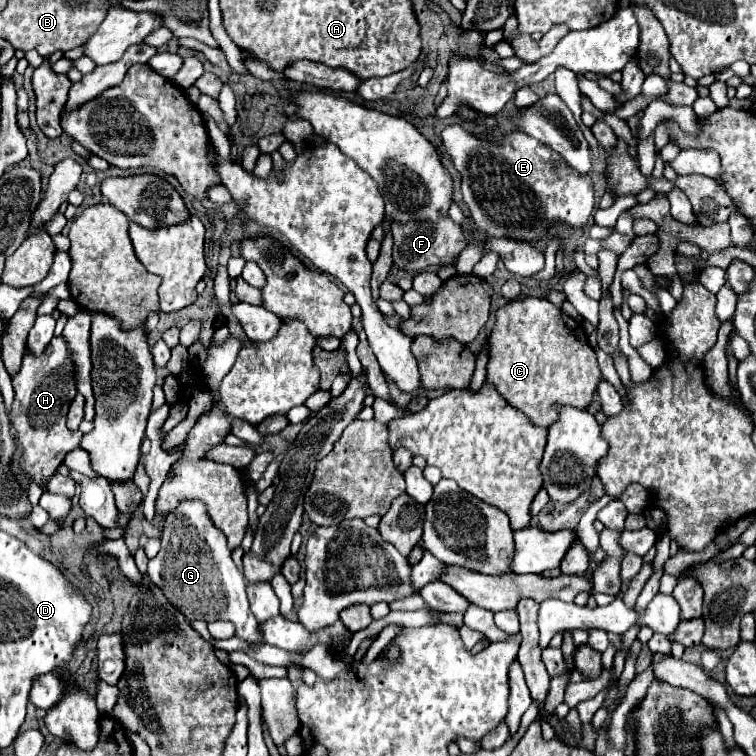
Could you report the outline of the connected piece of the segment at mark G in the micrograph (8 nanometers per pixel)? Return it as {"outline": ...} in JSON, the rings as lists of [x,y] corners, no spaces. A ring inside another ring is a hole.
{"outline":[[[179,502],[179,506],[167,514],[163,520],[161,550],[149,560],[147,576],[189,620],[229,620],[235,624],[239,638],[259,642],[259,624],[249,610],[245,594],[247,580],[231,560],[227,538],[223,538],[223,532],[207,518],[207,506],[203,506],[203,502]]]}

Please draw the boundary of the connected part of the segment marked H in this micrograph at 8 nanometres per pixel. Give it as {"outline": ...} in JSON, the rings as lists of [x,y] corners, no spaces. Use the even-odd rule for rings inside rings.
{"outline":[[[63,336],[51,340],[43,354],[31,354],[25,350],[19,372],[13,376],[15,402],[11,410],[11,424],[17,428],[17,442],[23,446],[23,472],[27,472],[39,486],[55,474],[65,454],[79,448],[83,432],[71,432],[65,426],[67,410],[77,394],[75,386],[75,364]]]}

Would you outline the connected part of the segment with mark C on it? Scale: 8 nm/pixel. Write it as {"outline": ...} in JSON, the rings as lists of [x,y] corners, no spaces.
{"outline":[[[523,298],[513,300],[497,310],[497,322],[489,338],[489,364],[487,378],[495,384],[497,392],[517,410],[525,412],[529,420],[537,426],[549,426],[557,420],[553,404],[567,404],[585,410],[595,394],[597,382],[601,378],[595,350],[585,336],[583,324],[567,316],[559,306],[551,304],[547,298]]]}

